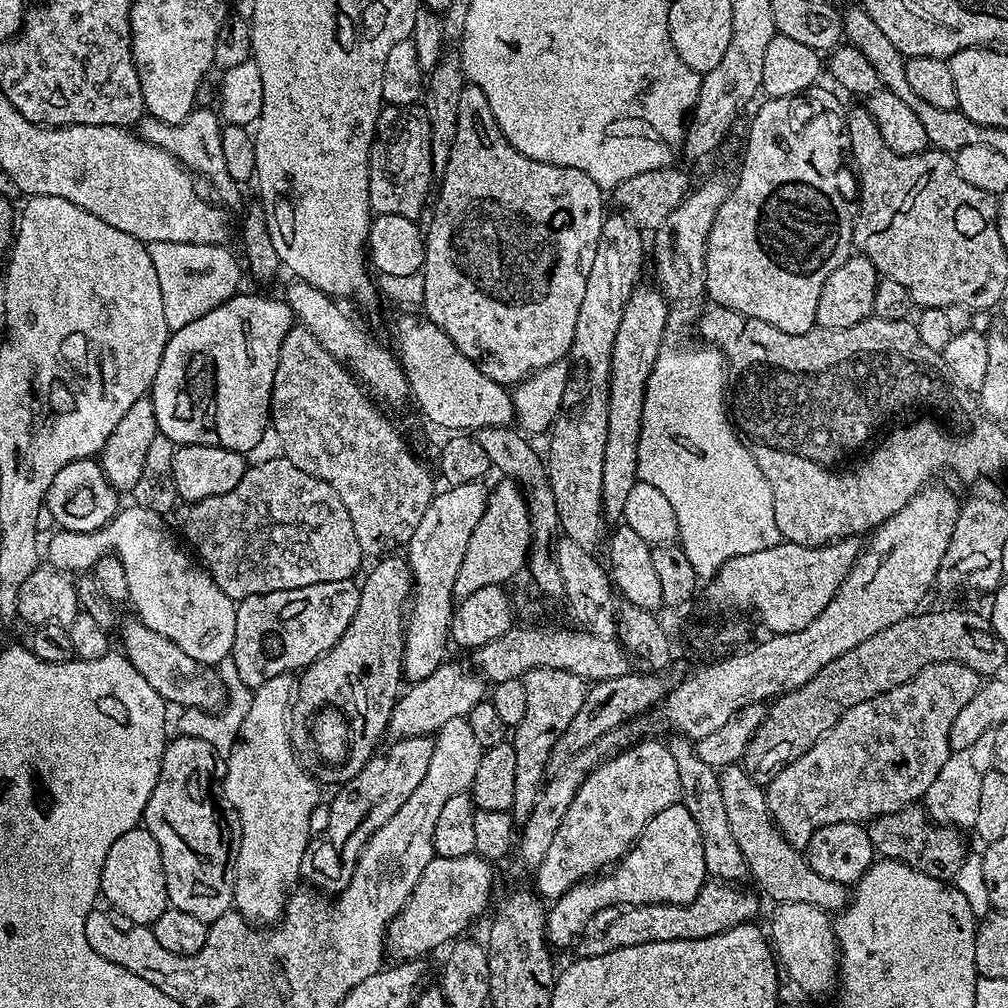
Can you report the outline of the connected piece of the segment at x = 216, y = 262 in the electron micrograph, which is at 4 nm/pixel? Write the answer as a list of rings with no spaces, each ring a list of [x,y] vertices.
[[[154,242],[148,245],[150,262],[158,273],[158,287],[162,290],[162,311],[166,314],[166,326],[172,332],[182,330],[194,318],[210,314],[220,304],[225,304],[237,291],[240,268],[227,247],[219,244],[179,244],[178,242]]]

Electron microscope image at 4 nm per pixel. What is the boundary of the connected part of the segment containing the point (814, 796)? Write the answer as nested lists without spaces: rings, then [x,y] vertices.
[[[931,664],[914,674],[910,682],[902,682],[902,686],[894,686],[894,690],[886,690],[886,694],[878,694],[846,710],[839,722],[817,744],[810,746],[802,758],[781,768],[766,784],[772,821],[788,845],[803,850],[822,826],[838,822],[859,824],[915,805],[930,790],[934,778],[938,778],[938,770],[942,770],[950,755],[947,734],[951,722],[981,685],[982,677],[964,664]]]

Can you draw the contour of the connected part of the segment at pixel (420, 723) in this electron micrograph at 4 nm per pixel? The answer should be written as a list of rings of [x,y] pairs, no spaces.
[[[445,662],[430,674],[430,678],[415,681],[412,688],[403,693],[396,701],[394,710],[390,714],[387,735],[392,740],[401,740],[411,736],[432,736],[446,722],[453,718],[465,718],[480,700],[485,699],[486,684],[475,671],[467,672],[460,664]]]

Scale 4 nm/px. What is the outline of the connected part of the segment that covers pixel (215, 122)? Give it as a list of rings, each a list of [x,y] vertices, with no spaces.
[[[196,108],[180,124],[167,124],[158,118],[145,115],[138,125],[138,135],[145,143],[158,146],[166,154],[173,156],[176,161],[197,177],[205,176],[216,187],[217,194],[221,196],[219,199],[229,209],[241,207],[240,192],[242,192],[242,188],[230,178],[230,174],[226,170],[226,158],[222,154],[222,120],[212,108]]]

